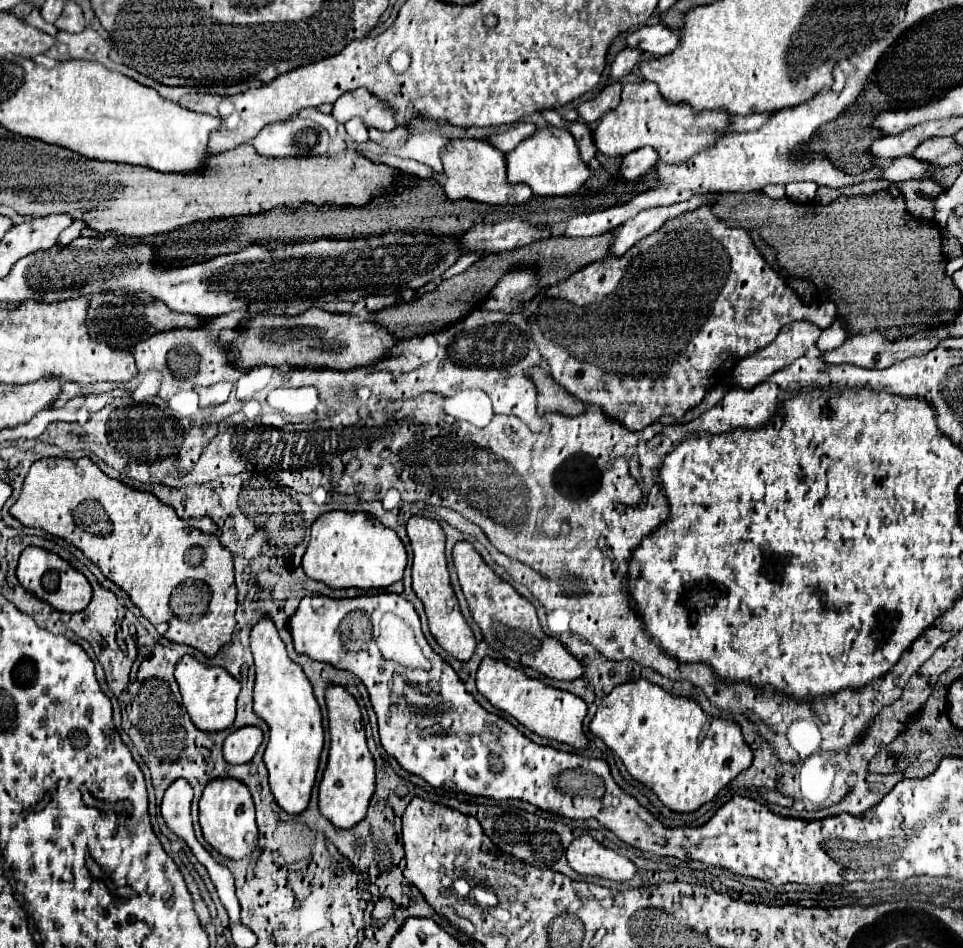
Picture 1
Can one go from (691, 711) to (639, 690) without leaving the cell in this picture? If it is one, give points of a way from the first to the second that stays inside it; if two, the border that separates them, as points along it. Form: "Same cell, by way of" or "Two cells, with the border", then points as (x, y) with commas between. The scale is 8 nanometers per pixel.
Same cell, by way of (664, 718)

